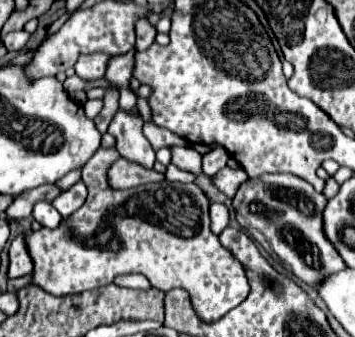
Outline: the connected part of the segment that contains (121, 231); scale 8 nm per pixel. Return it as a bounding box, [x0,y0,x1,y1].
[27,147,249,321]

